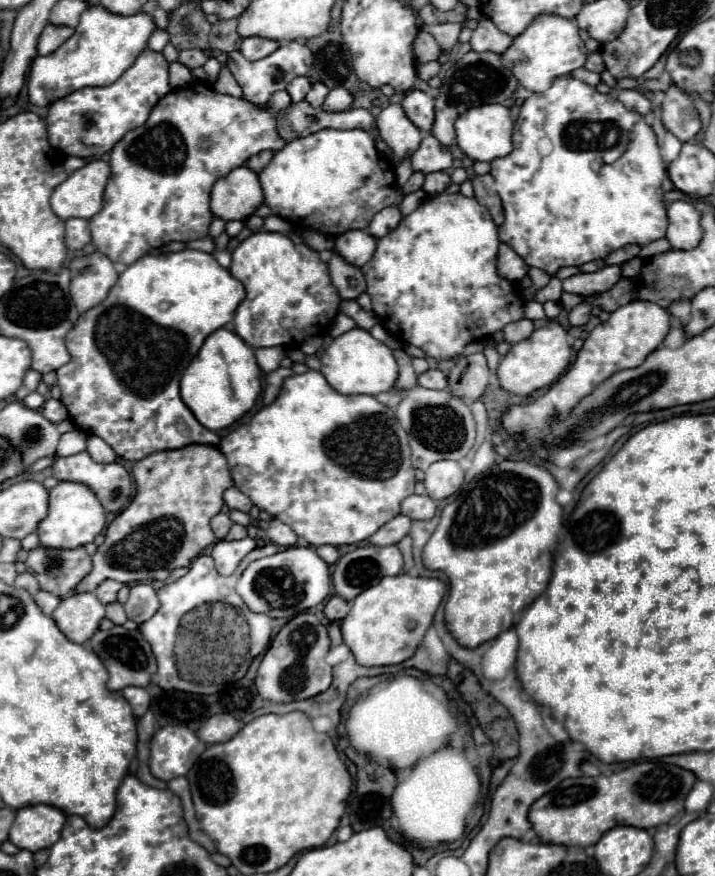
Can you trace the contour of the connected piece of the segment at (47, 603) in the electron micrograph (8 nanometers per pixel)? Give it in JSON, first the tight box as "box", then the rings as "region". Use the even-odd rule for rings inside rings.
{"box":[33,591,61,615],"region":[[[39,591],[33,599],[35,599],[35,603],[41,607],[41,611],[47,613],[47,615],[51,615],[51,613],[57,609],[59,601],[61,601],[57,595],[53,595],[53,593],[49,593],[49,591]]]}

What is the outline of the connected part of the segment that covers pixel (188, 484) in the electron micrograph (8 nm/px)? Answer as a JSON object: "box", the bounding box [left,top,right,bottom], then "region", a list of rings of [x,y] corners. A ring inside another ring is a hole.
{"box":[77,445,233,593],"region":[[[187,445],[173,451],[157,451],[149,457],[135,461],[131,475],[137,485],[137,495],[133,497],[131,505],[121,511],[107,527],[105,543],[97,547],[93,555],[93,571],[77,585],[77,593],[81,591],[95,591],[99,583],[105,579],[113,579],[125,585],[131,583],[149,583],[149,581],[165,581],[171,571],[177,567],[187,567],[207,545],[215,543],[215,535],[209,527],[211,517],[221,513],[225,501],[223,493],[233,485],[229,465],[225,455],[213,445]]]}

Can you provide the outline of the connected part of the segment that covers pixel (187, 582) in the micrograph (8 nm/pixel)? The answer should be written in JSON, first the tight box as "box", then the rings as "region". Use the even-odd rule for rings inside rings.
{"box":[139,543,279,693],"region":[[[267,543],[265,547],[253,549],[253,551],[239,563],[237,571],[235,571],[233,575],[229,575],[229,577],[223,577],[223,575],[217,573],[217,569],[215,569],[215,565],[213,565],[213,559],[211,559],[209,555],[201,555],[201,557],[197,557],[197,559],[191,563],[187,575],[183,575],[181,579],[177,579],[177,581],[173,581],[173,583],[169,583],[169,585],[165,585],[165,587],[159,589],[161,609],[159,609],[149,621],[145,621],[143,625],[140,625],[139,631],[141,635],[145,637],[146,641],[151,643],[151,649],[155,651],[157,665],[159,665],[159,669],[157,669],[157,673],[155,673],[155,683],[157,683],[161,689],[179,689],[179,691],[187,691],[187,693],[189,693],[191,687],[193,687],[193,683],[183,681],[183,679],[179,677],[179,671],[177,671],[177,665],[175,665],[175,653],[173,653],[173,649],[175,649],[175,639],[177,639],[177,629],[179,629],[179,623],[181,623],[183,615],[185,615],[187,611],[191,611],[191,609],[203,605],[203,603],[215,603],[215,601],[229,603],[229,605],[233,605],[233,607],[237,607],[237,609],[243,611],[243,609],[245,609],[245,603],[243,603],[243,601],[239,599],[239,595],[235,593],[235,583],[237,583],[239,575],[243,573],[243,569],[245,569],[251,561],[261,559],[261,557],[267,557],[267,555],[275,555],[277,551],[279,551],[279,547],[273,545],[273,543]]]}

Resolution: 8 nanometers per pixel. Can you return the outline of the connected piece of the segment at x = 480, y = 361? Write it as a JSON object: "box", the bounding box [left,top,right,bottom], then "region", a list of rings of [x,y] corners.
{"box":[449,353,489,403],"region":[[[473,353],[467,357],[459,357],[453,365],[453,369],[449,371],[449,391],[453,395],[459,395],[465,403],[473,403],[477,401],[487,383],[489,383],[489,367],[487,367],[487,359],[483,353]]]}

